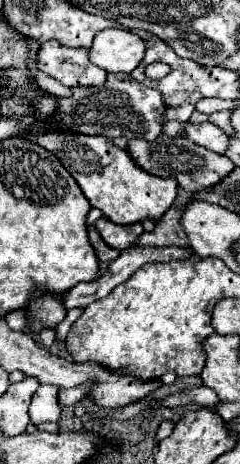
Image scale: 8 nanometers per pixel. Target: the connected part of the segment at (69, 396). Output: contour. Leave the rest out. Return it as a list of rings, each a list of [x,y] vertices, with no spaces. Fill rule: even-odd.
[[[86,381],[86,383],[82,383],[82,385],[78,385],[78,387],[70,387],[70,389],[60,389],[58,391],[58,395],[60,395],[60,403],[62,405],[72,405],[72,403],[78,403],[92,387],[94,387],[96,383],[94,381]]]

